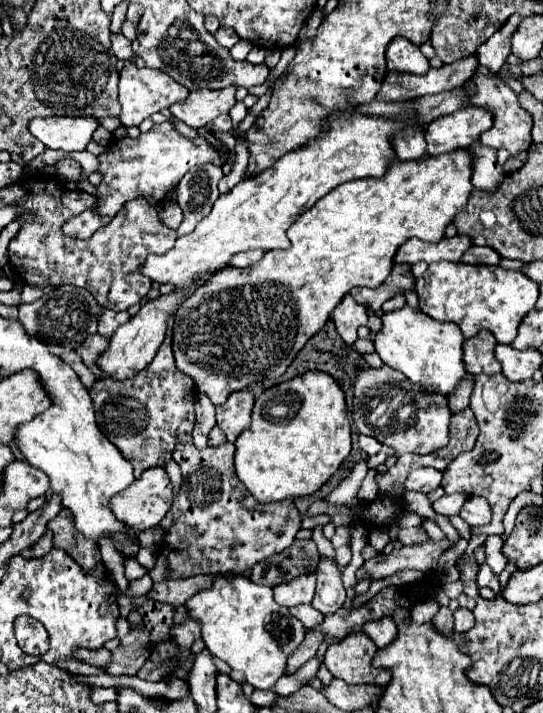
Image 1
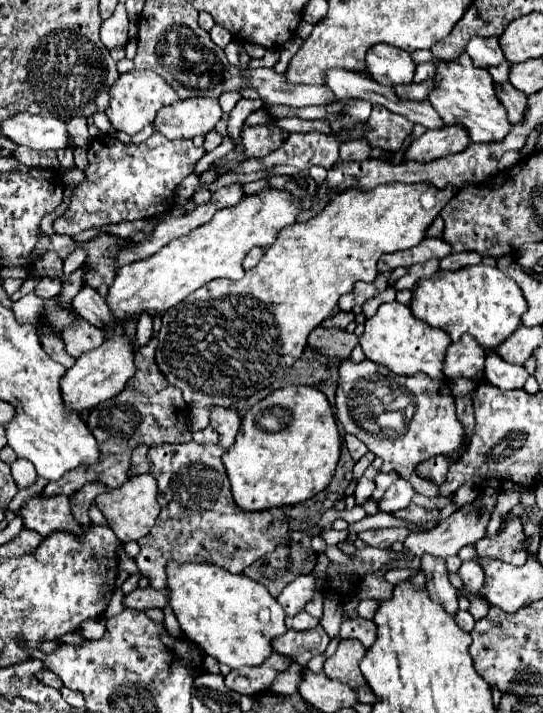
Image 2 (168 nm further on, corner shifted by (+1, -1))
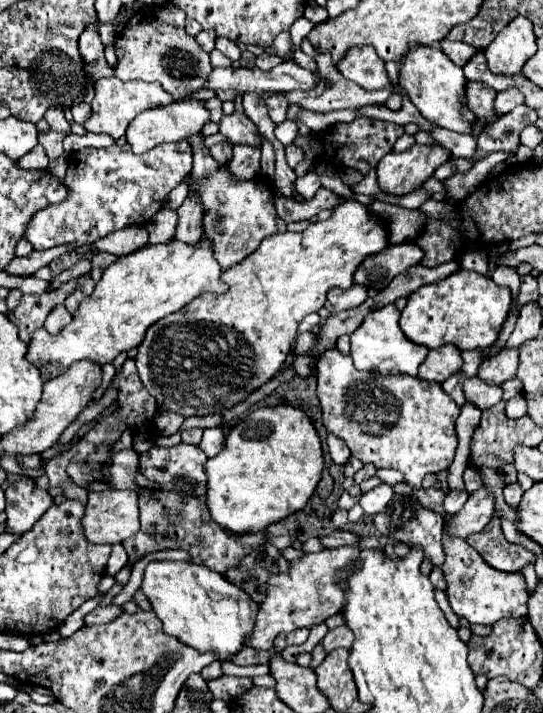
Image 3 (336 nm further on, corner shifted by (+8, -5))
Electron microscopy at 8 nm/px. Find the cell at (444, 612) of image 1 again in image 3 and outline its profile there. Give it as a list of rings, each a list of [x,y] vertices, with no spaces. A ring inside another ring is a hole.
[[[394,492],[394,498],[388,502],[386,510],[376,514],[372,520],[384,536],[390,536],[390,538],[394,538],[398,542],[404,542],[404,544],[422,544],[424,556],[430,558],[434,566],[444,564],[444,550],[442,550],[444,518],[440,514],[432,512],[432,510],[426,510],[426,508],[418,506],[418,500],[416,500],[414,494],[396,494]]]

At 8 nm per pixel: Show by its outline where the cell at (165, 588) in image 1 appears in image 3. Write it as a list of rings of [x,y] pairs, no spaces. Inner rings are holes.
[[[116,604],[110,606],[96,606],[90,614],[84,616],[84,626],[94,626],[94,624],[106,624],[112,618],[118,618],[118,614],[122,614],[122,608]]]

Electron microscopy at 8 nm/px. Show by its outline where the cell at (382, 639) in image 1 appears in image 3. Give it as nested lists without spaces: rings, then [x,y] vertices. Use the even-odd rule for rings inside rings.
[[[338,626],[338,628],[330,630],[330,632],[324,636],[324,640],[322,640],[324,652],[330,654],[330,652],[336,650],[336,648],[346,648],[346,650],[350,650],[350,646],[352,646],[352,642],[354,642],[352,638],[354,638],[354,634],[350,634],[350,628]]]

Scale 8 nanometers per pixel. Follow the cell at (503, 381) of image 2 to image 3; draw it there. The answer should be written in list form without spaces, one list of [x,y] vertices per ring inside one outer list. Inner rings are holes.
[[[478,376],[468,378],[462,384],[462,392],[464,392],[466,404],[474,404],[480,410],[488,410],[490,406],[494,406],[502,398],[500,386],[486,386]]]

